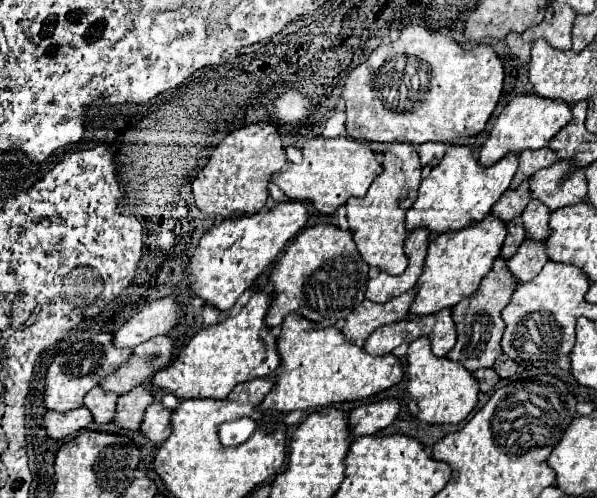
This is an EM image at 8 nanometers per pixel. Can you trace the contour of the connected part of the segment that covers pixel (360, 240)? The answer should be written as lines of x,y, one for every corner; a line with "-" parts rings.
391,144
383,154
381,166
383,172
373,180
367,194
363,198
347,200
347,222
361,258
371,268
379,268
381,272
397,276
407,268
407,258
403,252
403,244
407,238
405,212
417,200
417,188
421,184
423,166
411,144

